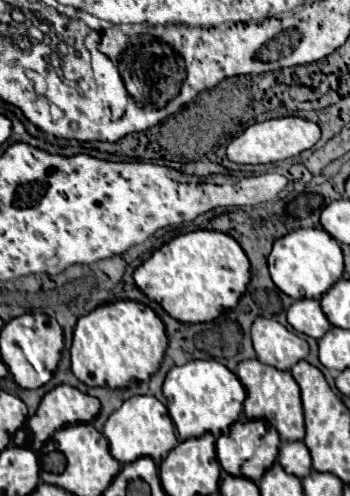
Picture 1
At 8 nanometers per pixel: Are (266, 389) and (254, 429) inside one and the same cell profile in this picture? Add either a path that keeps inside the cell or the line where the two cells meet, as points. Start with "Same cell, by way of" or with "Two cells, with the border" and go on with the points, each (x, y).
Two cells, with the border (244, 418), (264, 419), (265, 421), (272, 423), (272, 426), (275, 426), (276, 430), (278, 431), (279, 437), (281, 438), (281, 442)

